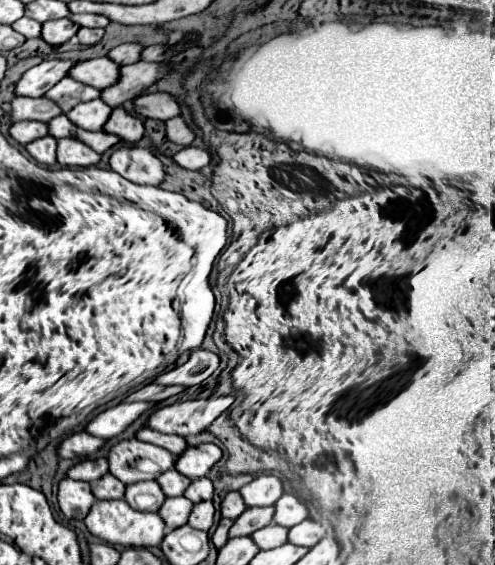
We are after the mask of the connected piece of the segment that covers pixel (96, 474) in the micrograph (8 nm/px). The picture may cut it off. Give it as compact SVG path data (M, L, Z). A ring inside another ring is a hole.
M89 458L89 460L77 464L75 468L71 468L67 472L69 478L73 478L73 480L85 480L85 482L91 482L91 484L95 484L105 474L109 474L109 462L107 462L107 458Z

